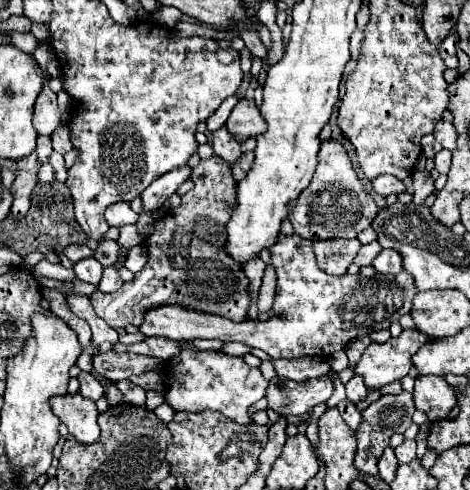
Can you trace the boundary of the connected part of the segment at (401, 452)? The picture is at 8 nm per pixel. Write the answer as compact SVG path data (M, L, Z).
M404 439L404 443L400 447L394 449L396 451L396 459L400 463L408 463L416 457L416 441L410 441L410 439Z

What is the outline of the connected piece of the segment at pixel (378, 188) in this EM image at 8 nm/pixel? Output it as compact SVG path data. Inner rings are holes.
M378 175L378 179L372 179L370 183L372 183L374 191L380 193L380 195L392 195L392 193L404 191L402 181L396 179L396 177L390 177L390 175Z

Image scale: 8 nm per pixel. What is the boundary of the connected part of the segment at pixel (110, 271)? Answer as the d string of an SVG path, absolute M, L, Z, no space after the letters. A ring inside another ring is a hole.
M106 267L104 269L104 275L102 275L102 281L100 281L100 285L98 285L98 289L102 291L102 293L114 293L114 291L118 291L120 287L122 287L122 279L120 279L120 275L118 275L118 271L114 269L114 267Z

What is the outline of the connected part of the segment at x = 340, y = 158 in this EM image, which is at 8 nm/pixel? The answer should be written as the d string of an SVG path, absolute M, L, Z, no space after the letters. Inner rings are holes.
M336 141L322 143L318 151L316 173L310 185L302 191L302 195L298 195L294 203L290 203L288 219L294 227L294 233L310 241L340 239L340 237L352 239L362 229L370 227L376 213L378 213L378 207L374 199L362 189L344 147Z

